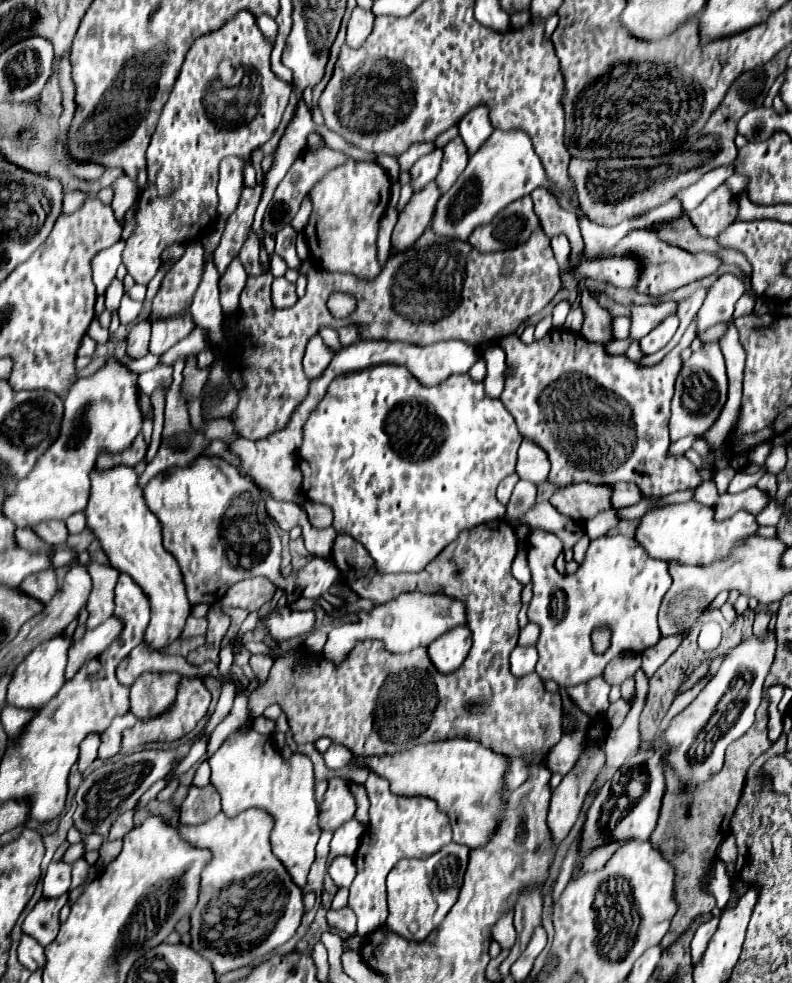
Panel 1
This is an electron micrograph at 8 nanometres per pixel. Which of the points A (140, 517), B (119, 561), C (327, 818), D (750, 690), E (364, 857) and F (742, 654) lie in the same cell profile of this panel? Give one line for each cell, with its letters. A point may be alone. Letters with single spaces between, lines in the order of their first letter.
A B
C
D F
E

